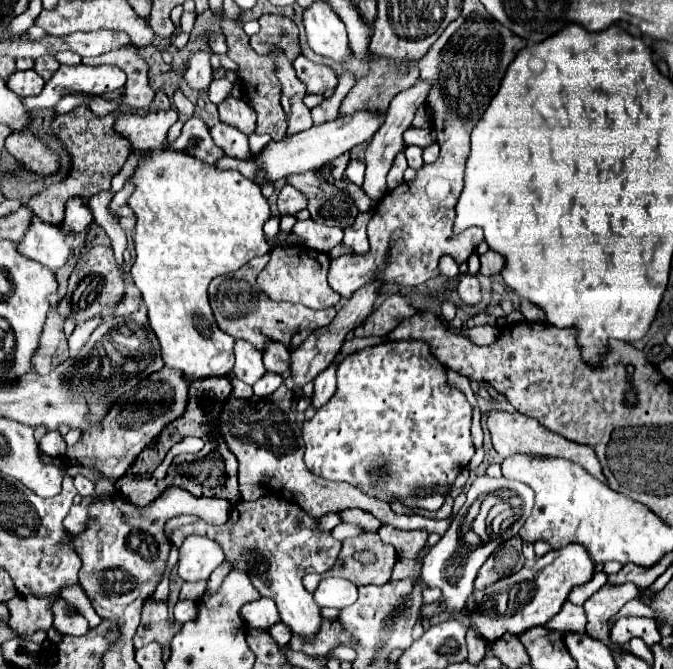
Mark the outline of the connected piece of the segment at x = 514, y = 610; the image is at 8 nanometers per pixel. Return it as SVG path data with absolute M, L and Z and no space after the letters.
M568 544L560 550L550 550L542 558L536 560L532 568L522 568L516 576L506 576L498 584L480 592L480 614L470 616L470 626L476 634L486 642L492 644L502 634L520 634L534 626L544 626L552 616L560 612L568 594L574 586L582 586L590 582L594 576L594 562L586 556L586 548L580 544Z

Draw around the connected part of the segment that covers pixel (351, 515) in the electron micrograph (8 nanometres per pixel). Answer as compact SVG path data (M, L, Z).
M342 510L338 512L338 516L342 518L342 522L350 522L350 524L356 524L360 526L364 532L378 532L378 528L382 526L374 516L370 516L368 512L362 512L362 510Z

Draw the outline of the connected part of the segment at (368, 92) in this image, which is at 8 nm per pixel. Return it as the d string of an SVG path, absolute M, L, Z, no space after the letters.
M372 60L368 76L360 78L350 94L342 100L338 116L350 116L360 110L386 112L390 100L398 92L402 92L402 88L410 88L410 84L416 84L416 80L416 64L410 66L408 74L400 74L390 60Z

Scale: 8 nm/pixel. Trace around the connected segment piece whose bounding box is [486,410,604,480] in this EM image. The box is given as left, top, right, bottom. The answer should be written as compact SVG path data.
M492 410L488 412L486 416L486 422L488 422L488 432L490 432L490 438L492 438L492 444L494 444L494 450L506 458L510 454L516 454L516 452L524 452L524 454L538 454L538 456L558 456L558 458L566 458L570 462L576 462L580 464L582 468L586 468L594 478L598 480L604 480L604 474L598 466L598 460L596 460L596 454L590 446L582 446L582 444L574 444L554 432L550 432L548 428L544 428L542 424L538 424L536 418L528 418L520 412L504 412L504 410Z

